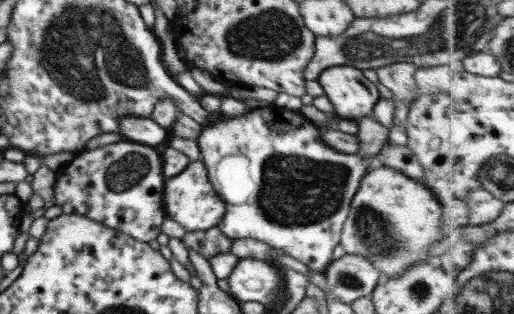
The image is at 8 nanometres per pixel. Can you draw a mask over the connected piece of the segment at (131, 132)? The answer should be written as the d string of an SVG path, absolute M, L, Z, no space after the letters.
M123 117L119 122L120 133L129 142L154 147L170 138L170 131L147 117Z

